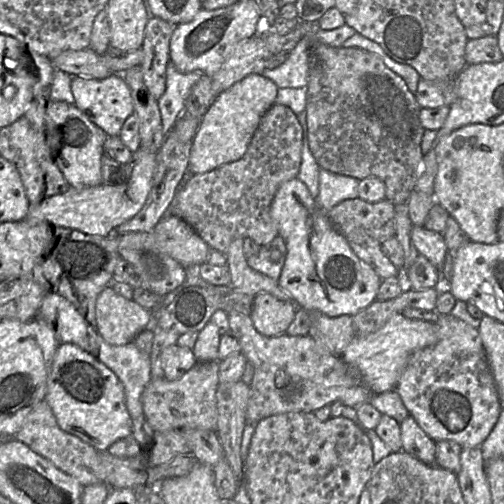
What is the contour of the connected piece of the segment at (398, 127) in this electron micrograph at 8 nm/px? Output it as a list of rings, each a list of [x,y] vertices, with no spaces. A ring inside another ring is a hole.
[[[300,21],[303,38],[310,41],[308,50],[307,126],[309,147],[320,168],[351,176],[359,181],[377,177],[385,183],[386,198],[394,205],[408,202],[423,163],[421,143],[425,128],[420,120],[421,106],[406,82],[390,70],[376,54],[359,48],[331,47],[315,39],[317,23]]]

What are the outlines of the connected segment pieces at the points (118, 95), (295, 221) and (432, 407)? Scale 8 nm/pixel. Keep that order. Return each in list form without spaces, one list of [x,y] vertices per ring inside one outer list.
[[[111,74],[104,79],[74,76],[71,91],[76,108],[107,136],[118,136],[126,119],[134,113],[131,92],[122,74]]]
[[[298,177],[279,187],[270,214],[287,247],[278,284],[299,307],[318,310],[330,317],[353,316],[377,299],[382,279],[353,252],[345,236],[330,224]]]
[[[440,314],[435,324],[438,328],[436,343],[411,355],[395,390],[418,425],[434,441],[451,440],[462,449],[480,447],[496,425],[502,411],[480,333],[478,329],[451,314]]]

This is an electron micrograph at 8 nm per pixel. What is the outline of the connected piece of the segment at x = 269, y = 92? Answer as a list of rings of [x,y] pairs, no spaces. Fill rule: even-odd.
[[[249,74],[219,94],[203,116],[188,162],[191,174],[202,174],[243,157],[262,116],[276,103],[279,88],[269,78]]]

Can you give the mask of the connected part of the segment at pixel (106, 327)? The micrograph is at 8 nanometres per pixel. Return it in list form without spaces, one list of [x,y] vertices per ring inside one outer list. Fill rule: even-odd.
[[[109,285],[96,300],[95,327],[111,345],[122,346],[133,341],[152,324],[152,312],[117,294]]]

